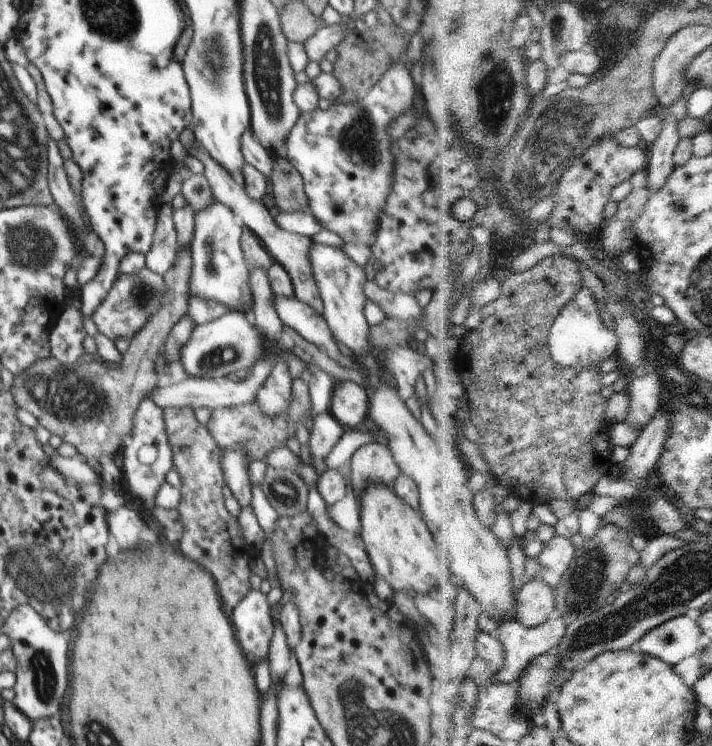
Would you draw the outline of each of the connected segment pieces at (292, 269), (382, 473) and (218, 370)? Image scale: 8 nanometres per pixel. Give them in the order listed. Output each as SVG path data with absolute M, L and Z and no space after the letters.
M192 143L188 147L184 146L184 148L189 156L196 158L204 165L203 176L210 186L215 202L224 204L239 222L262 242L274 262L280 264L286 270L294 288L295 298L300 303L310 306L318 315L323 316L323 303L309 262L312 241L304 236L281 230L264 204L250 199L239 180L233 178L232 174L228 173L220 164L217 164L200 146L197 147L196 143Z
M364 444L351 457L353 492L359 504L361 492L367 483L381 483L394 488L395 481L401 474L389 446Z
M229 311L214 321L198 324L189 336L180 348L179 360L184 371L193 378L225 379L231 372L250 369L263 357L265 349L264 340L255 328L254 320L240 311Z

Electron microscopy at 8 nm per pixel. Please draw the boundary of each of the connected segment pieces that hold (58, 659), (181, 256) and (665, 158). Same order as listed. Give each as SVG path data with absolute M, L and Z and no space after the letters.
M20 606L13 609L5 619L1 632L11 643L16 658L16 685L14 706L32 723L47 717L58 716L60 704L66 700L66 674L68 674L68 650L74 638L72 632L54 631L48 620L32 607Z
M179 246L173 268L163 275L165 290L161 308L132 338L130 347L121 354L118 367L102 364L95 356L86 356L75 364L64 365L53 357L39 359L13 379L11 394L15 404L32 413L38 425L49 430L55 443L73 445L94 470L99 470L102 456L112 458L131 436L136 410L150 392L161 385L155 362L162 355L168 334L188 313L189 283L193 261L189 247Z
M680 98L674 106L665 110L661 138L652 146L649 165L649 186L656 193L668 184L677 170L675 153L682 142L681 123L689 116L689 99Z

